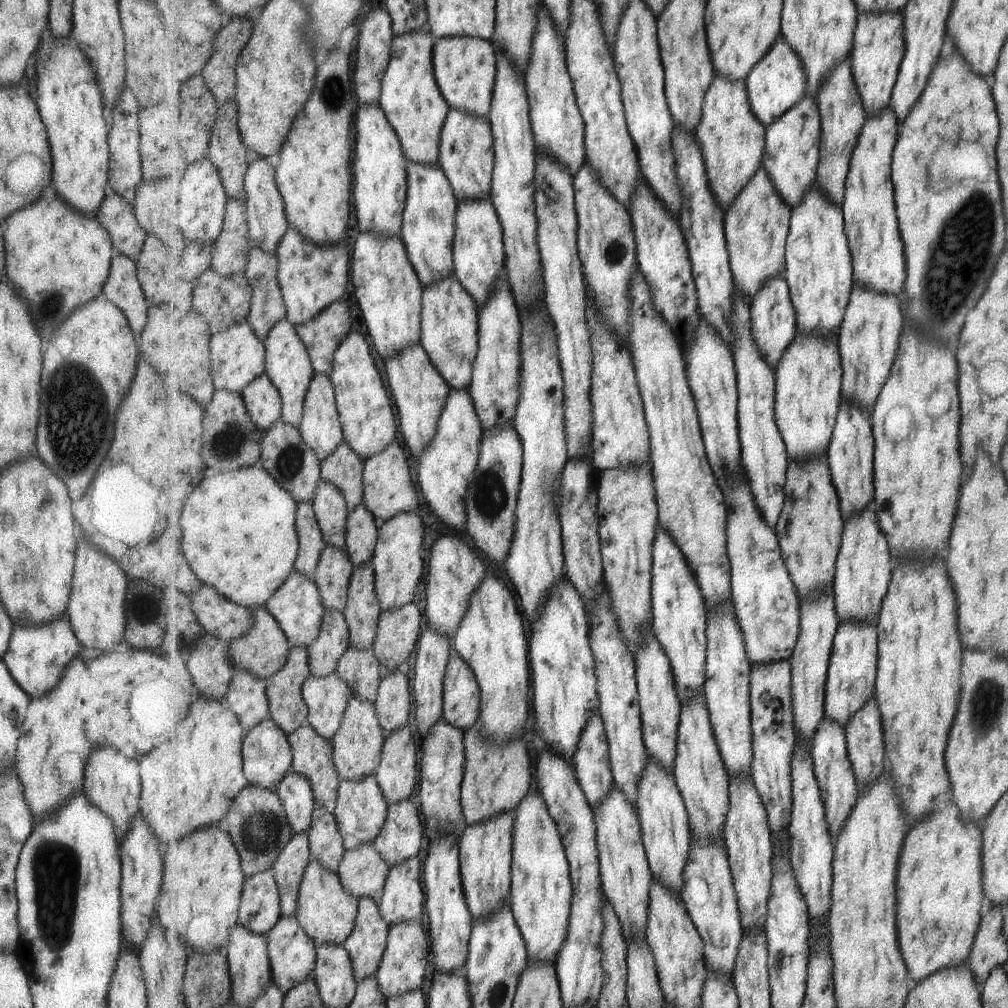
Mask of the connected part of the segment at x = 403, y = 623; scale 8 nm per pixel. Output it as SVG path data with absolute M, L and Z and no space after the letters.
M416 603L381 614L378 638L373 649L384 672L394 673L403 668L407 658L418 648L415 644L419 642L421 626L423 614L419 612Z

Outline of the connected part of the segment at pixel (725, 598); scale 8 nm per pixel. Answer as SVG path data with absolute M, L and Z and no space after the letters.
M639 268L630 293L634 304L630 350L650 430L658 524L667 530L675 544L682 549L701 589L706 611L711 613L725 607L732 598L731 561L726 533L728 506L706 453L681 342L669 323L654 309L649 285Z

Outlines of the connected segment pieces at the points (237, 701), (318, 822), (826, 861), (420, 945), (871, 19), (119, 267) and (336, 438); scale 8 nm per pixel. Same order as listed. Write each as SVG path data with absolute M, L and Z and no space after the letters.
M245 669L235 670L234 682L225 700L232 705L235 714L238 714L241 726L247 734L258 724L271 718L270 702L266 681Z
M316 807L308 837L310 857L326 866L327 870L337 873L347 850L334 813Z
M799 740L794 751L792 762L794 810L790 822L790 861L796 876L800 891L805 897L810 918L810 948L824 936L824 929L830 922L832 907L832 886L834 884L834 852L826 821L826 808L822 801L818 780L815 776L813 755L808 747Z
M407 921L390 927L388 948L383 957L382 965L375 974L387 1000L396 999L423 988L427 966L429 966L429 952L432 952L432 950L429 950L429 936L423 930L421 921Z
M903 11L901 13L861 13L851 54L852 73L868 117L879 115L892 101L900 64L905 54Z
M117 254L113 256L100 296L123 313L133 336L139 336L146 325L149 306L139 286L133 259Z
M315 374L298 429L320 462L329 458L345 441L334 383L327 375Z

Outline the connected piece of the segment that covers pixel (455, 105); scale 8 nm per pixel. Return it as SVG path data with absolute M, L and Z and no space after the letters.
M449 37L434 40L435 76L443 98L453 109L467 111L470 115L489 120L496 77L498 58L492 41L473 37Z

